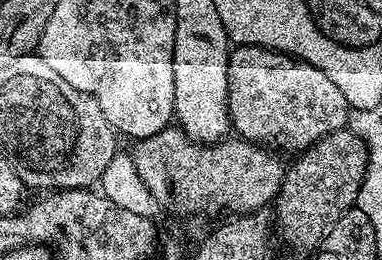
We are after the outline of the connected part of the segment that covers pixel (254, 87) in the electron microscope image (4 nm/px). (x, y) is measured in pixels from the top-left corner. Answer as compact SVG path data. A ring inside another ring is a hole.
M235 46L227 60L227 114L238 137L256 144L275 142L283 150L302 152L317 140L344 129L349 107L341 88L313 64L267 50Z

